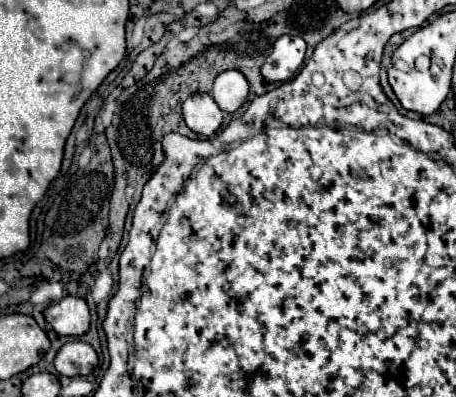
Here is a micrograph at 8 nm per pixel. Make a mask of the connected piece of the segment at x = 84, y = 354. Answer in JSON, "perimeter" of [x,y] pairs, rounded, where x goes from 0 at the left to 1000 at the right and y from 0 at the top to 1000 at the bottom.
{"perimeter":[[[156,856],[134,872],[121,897],[121,927],[138,947],[191,947],[213,922],[213,887],[178,856]]]}

